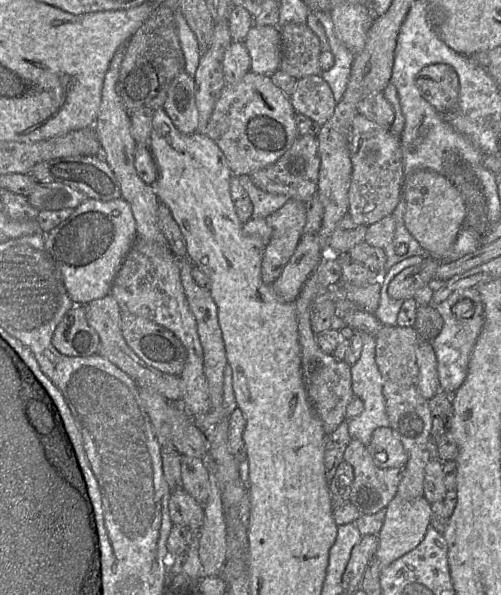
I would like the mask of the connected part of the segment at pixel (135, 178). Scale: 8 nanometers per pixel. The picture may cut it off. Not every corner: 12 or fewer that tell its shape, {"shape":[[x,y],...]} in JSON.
{"shape":[[128,42],[111,59],[93,128],[130,204],[138,237],[166,245],[159,199],[136,172],[137,144],[117,81]]}

